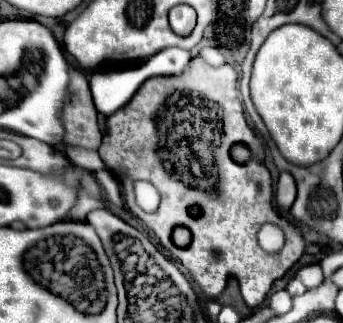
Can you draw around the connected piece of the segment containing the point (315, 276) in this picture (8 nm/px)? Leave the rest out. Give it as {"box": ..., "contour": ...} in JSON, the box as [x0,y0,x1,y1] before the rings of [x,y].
{"box":[298,264,324,288],"contour":[[[312,264],[312,266],[304,266],[302,270],[298,270],[298,278],[306,284],[306,288],[316,288],[324,282],[324,274],[320,264]]]}

